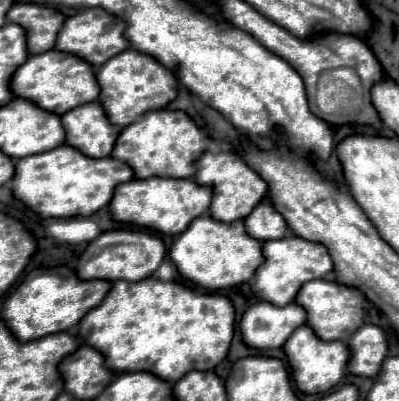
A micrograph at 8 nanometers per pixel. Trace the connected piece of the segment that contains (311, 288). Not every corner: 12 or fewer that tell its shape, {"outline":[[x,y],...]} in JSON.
{"outline":[[325,279],[303,283],[295,303],[323,341],[363,325],[361,291]]}

